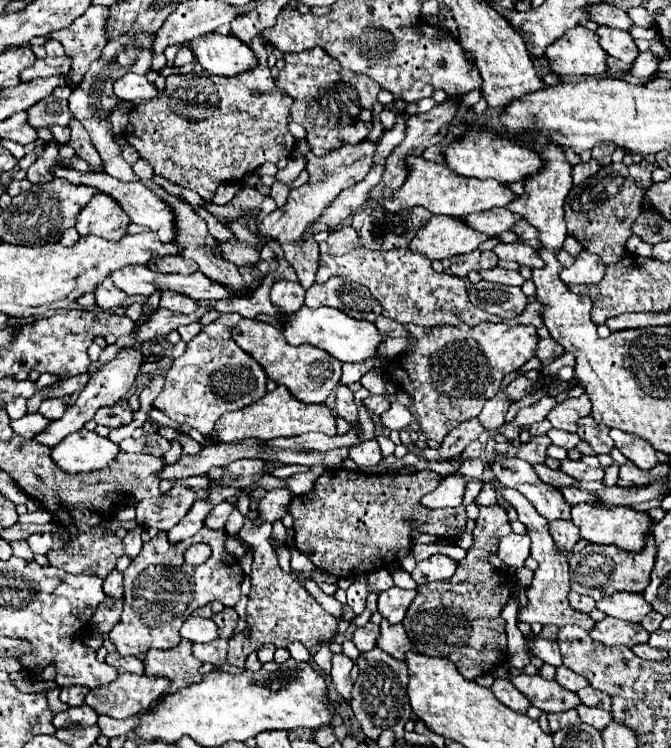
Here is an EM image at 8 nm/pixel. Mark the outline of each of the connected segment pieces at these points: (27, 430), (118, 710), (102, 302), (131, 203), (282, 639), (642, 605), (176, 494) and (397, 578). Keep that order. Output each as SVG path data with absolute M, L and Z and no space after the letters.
M28 413L16 421L10 421L12 431L22 437L28 437L28 439L34 439L34 435L44 431L46 425L48 425L48 421L40 413Z
M118 675L116 681L108 683L106 687L92 689L86 695L86 705L92 707L98 715L108 715L114 719L126 719L146 711L154 701L158 701L164 693L170 691L170 679L166 677L148 677L148 675Z
M104 279L104 283L100 283L100 287L96 287L94 295L96 295L96 305L104 311L116 311L118 307L128 305L128 295L122 289L118 289L112 283L112 279Z
M52 167L50 173L54 177L60 177L68 183L74 183L74 185L88 185L88 187L94 187L96 191L100 193L106 193L110 195L118 205L120 209L128 215L130 223L136 223L136 225L144 225L148 227L152 233L156 233L160 239L172 239L174 241L174 231L172 231L172 211L168 211L168 207L164 207L164 203L160 203L160 199L156 199L156 195L152 195L152 191L148 191L142 183L122 183L120 179L114 179L110 177L108 173L82 173L82 171L76 171L76 169L68 169L68 167Z
M244 519L240 537L254 551L254 563L250 573L252 589L248 593L248 609L246 609L246 623L250 627L250 635L236 633L228 639L228 663L234 667L244 667L246 657L266 643L274 643L276 647L288 647L290 643L300 641L306 649L328 643L334 637L340 620L351 622L356 617L347 604L343 605L343 614L340 618L334 618L326 613L298 581L294 581L288 573L280 569L278 557L270 545L272 525L248 531L248 523L252 523L252 519Z
M642 593L610 595L608 599L600 599L596 607L602 613L610 617L618 617L628 623L640 623L652 611L652 605L642 597Z
M174 485L168 493L160 497L144 499L136 507L136 521L144 527L156 527L158 531L170 531L192 507L196 501L196 493L188 487Z
M396 569L392 577L394 577L394 585L400 587L400 589L416 589L418 587L416 581L410 577L410 573L406 573L402 569Z

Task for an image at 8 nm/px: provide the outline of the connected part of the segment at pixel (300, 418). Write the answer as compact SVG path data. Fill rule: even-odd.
M276 387L272 393L266 393L262 399L250 403L248 407L242 407L238 411L226 413L220 417L214 425L212 441L216 443L236 443L242 439L276 439L276 437L292 437L292 435L302 435L310 431L320 431L324 435L336 435L336 419L328 405L306 405L300 403L298 399L292 399L290 391L284 387Z

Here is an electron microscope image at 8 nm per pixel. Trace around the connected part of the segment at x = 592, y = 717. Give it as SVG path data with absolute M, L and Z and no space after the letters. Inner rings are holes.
M580 705L576 707L578 715L580 715L580 721L586 723L586 725L592 725L594 729L602 731L610 721L612 721L612 715L610 711L602 711L602 709L596 709L596 707L586 707L586 705Z

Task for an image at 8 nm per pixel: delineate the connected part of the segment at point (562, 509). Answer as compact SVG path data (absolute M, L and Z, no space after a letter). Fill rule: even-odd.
M496 455L496 463L492 465L492 473L496 475L496 479L506 485L512 487L516 491L520 491L524 497L528 497L528 501L536 507L536 511L548 519L572 519L570 517L570 509L572 505L562 497L562 493L540 481L540 477L536 475L534 467L528 465L522 459L506 459Z

